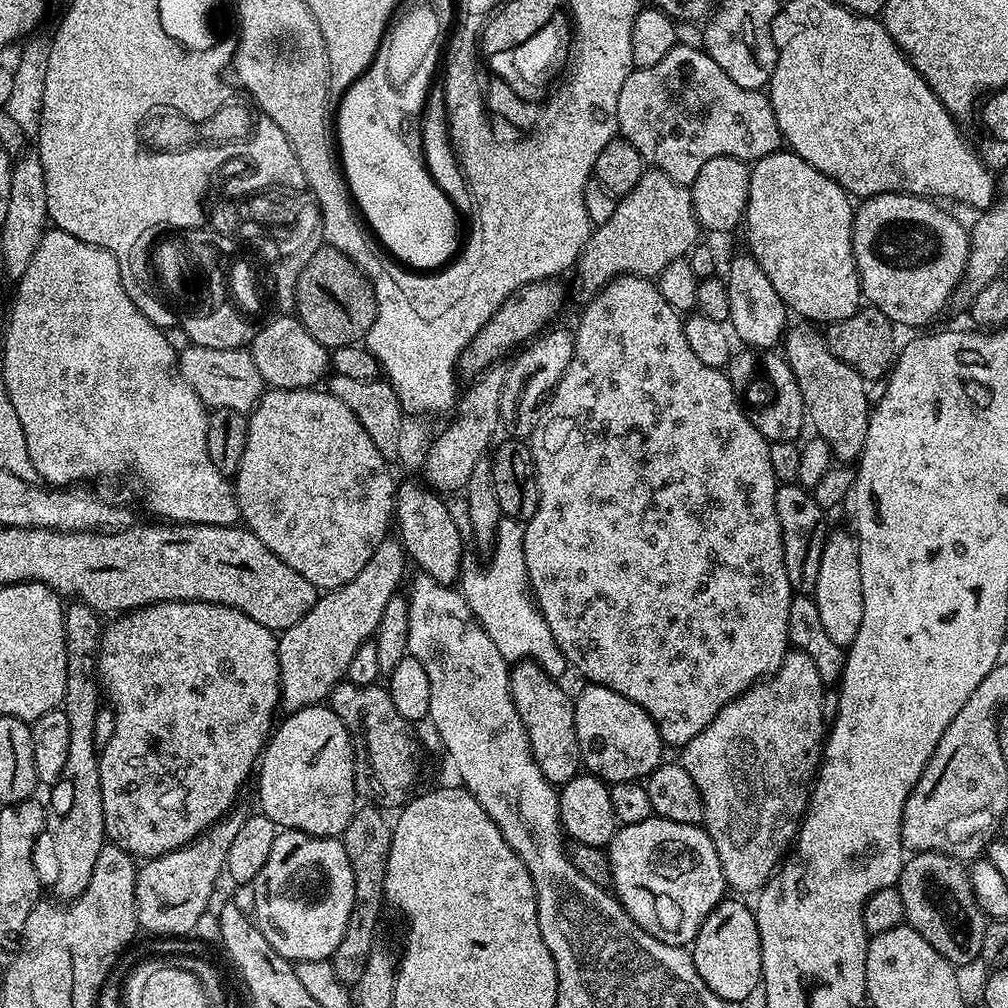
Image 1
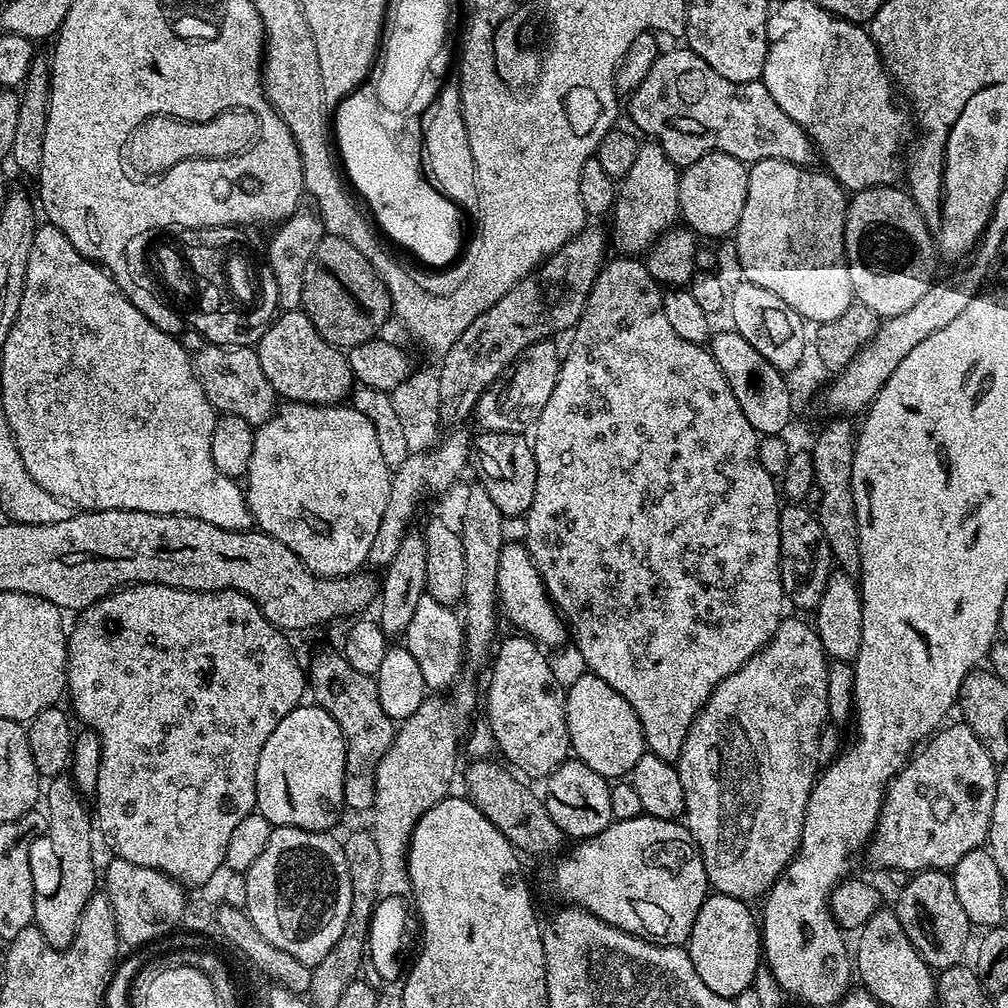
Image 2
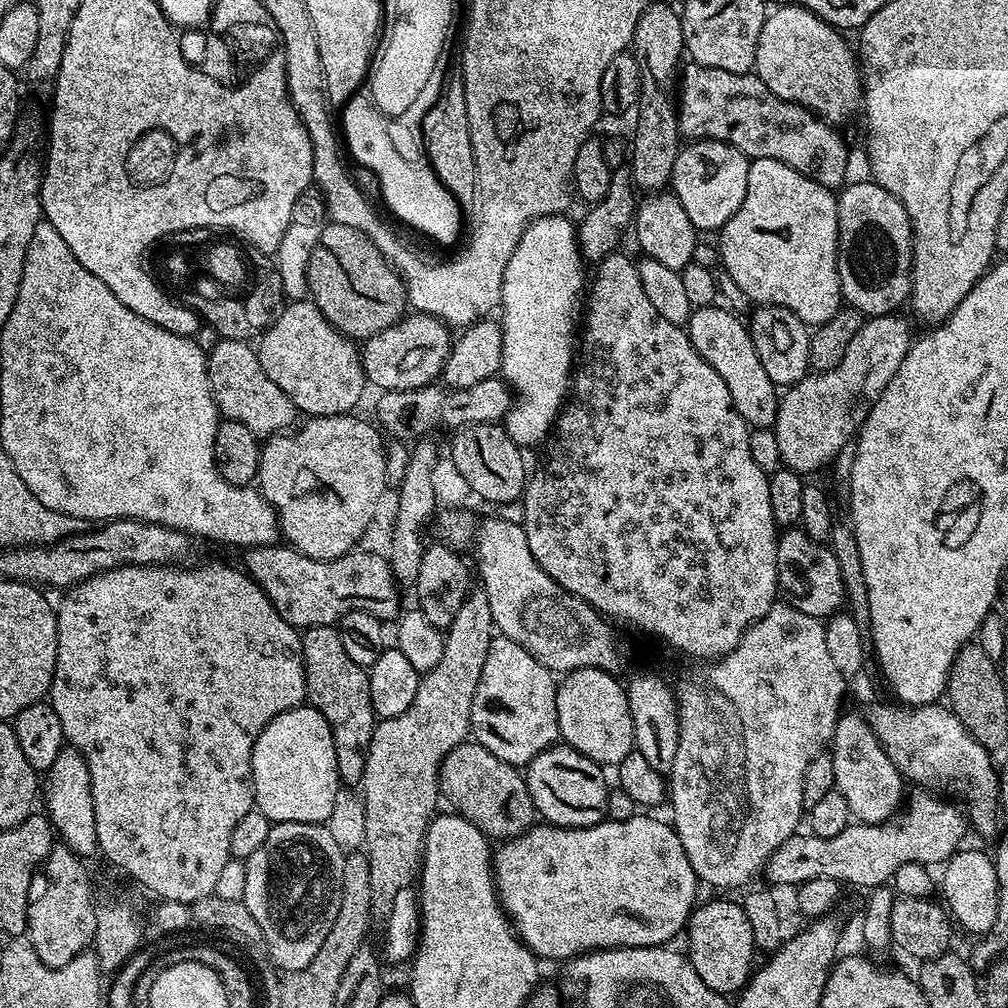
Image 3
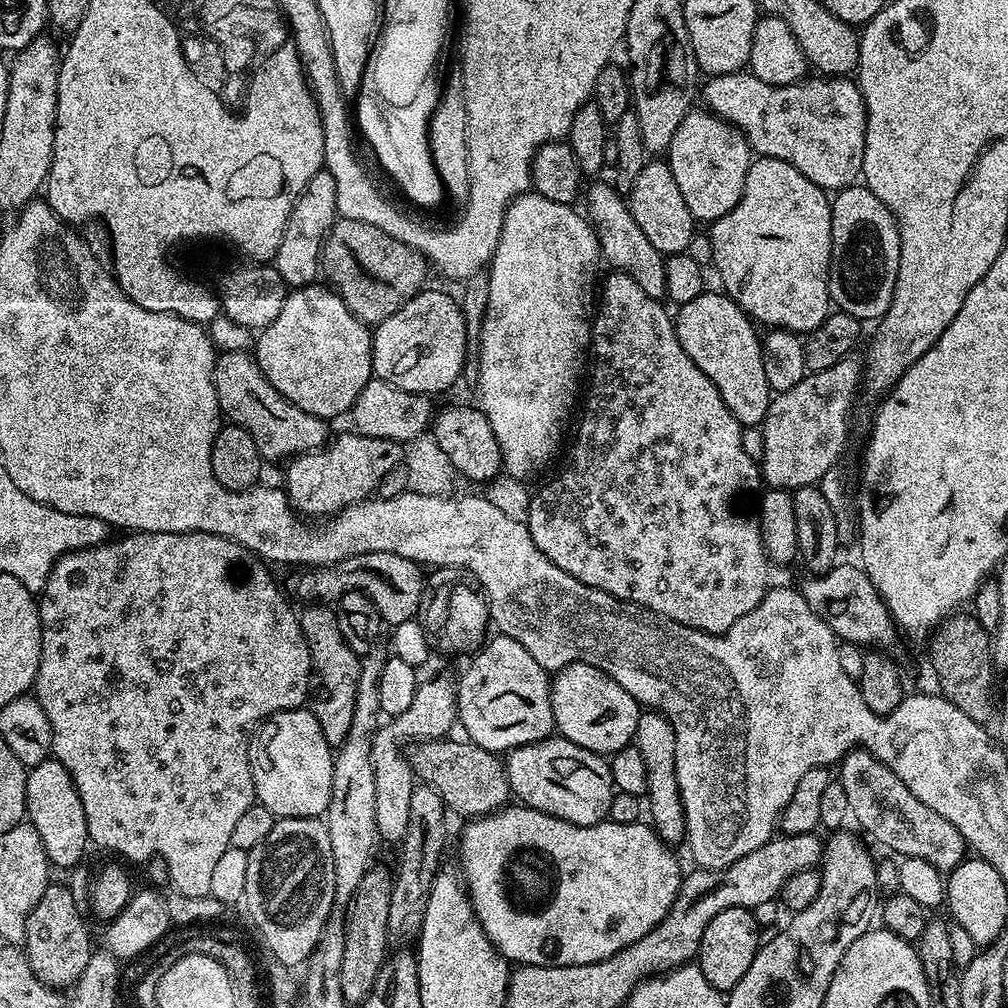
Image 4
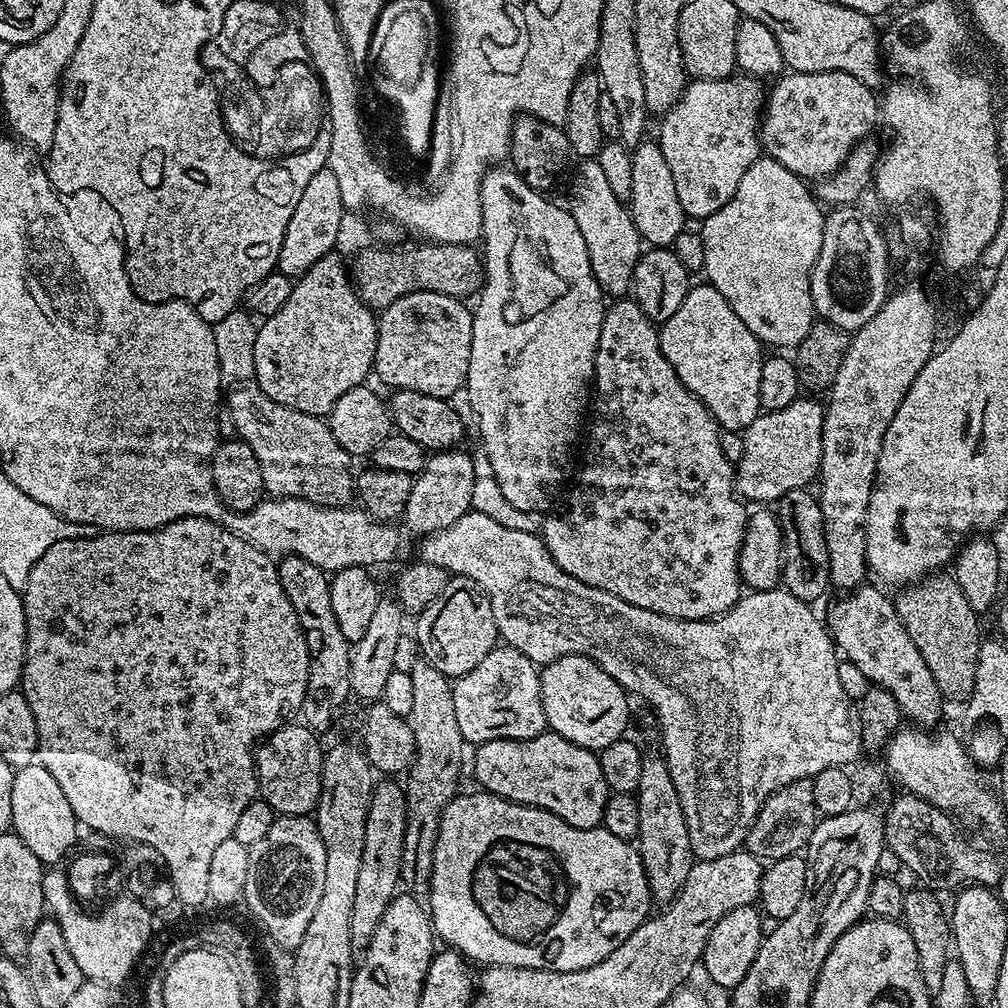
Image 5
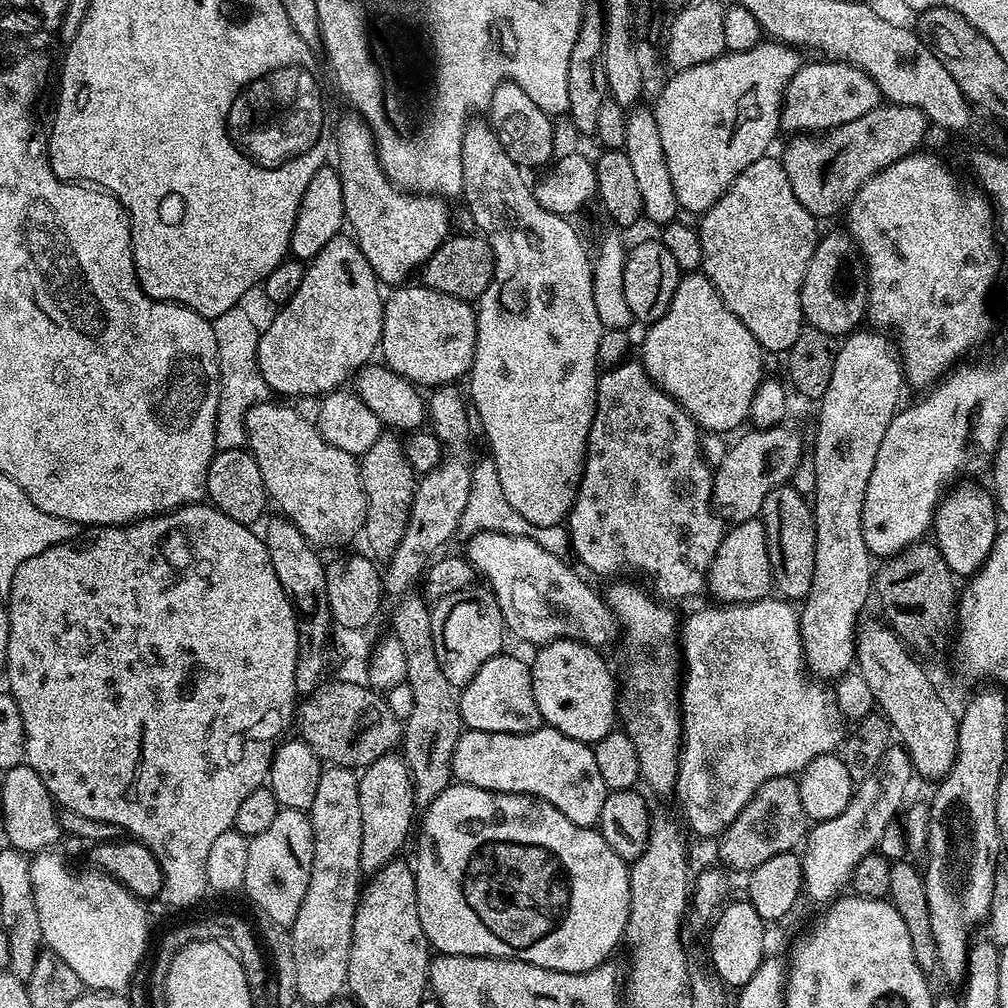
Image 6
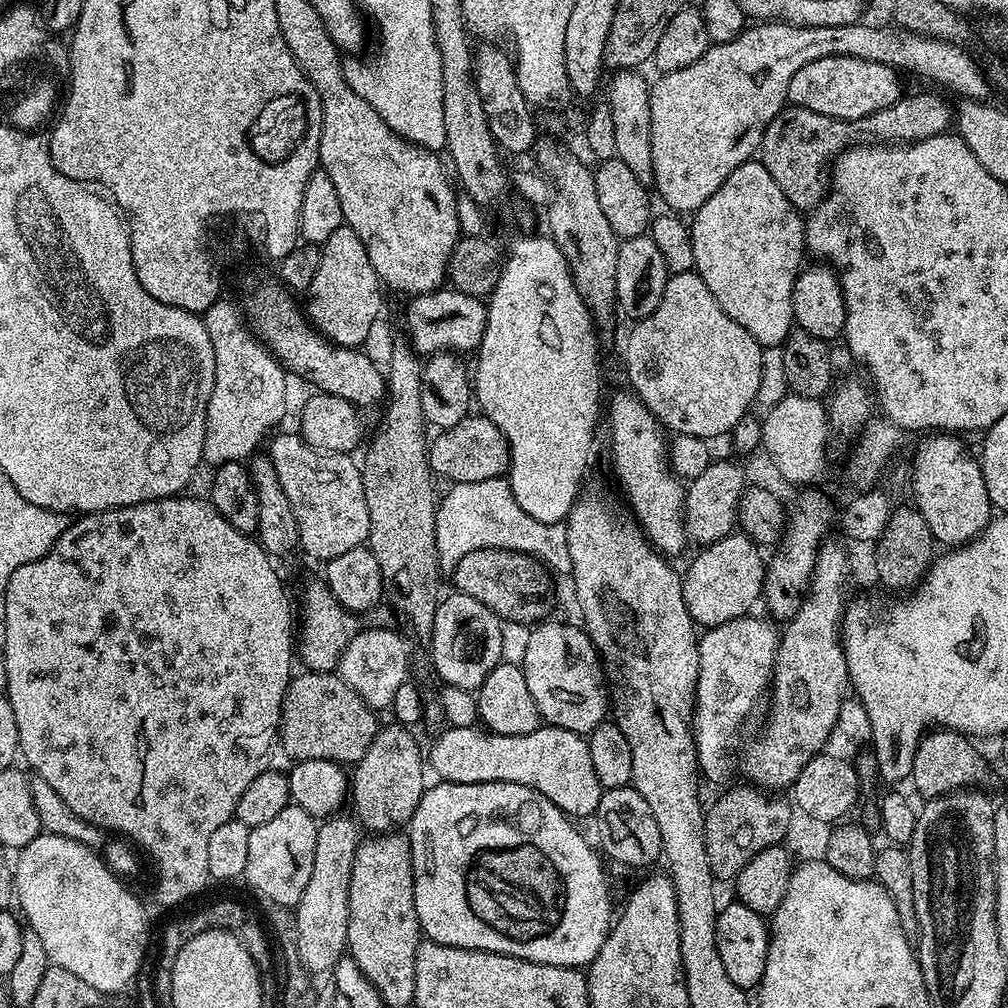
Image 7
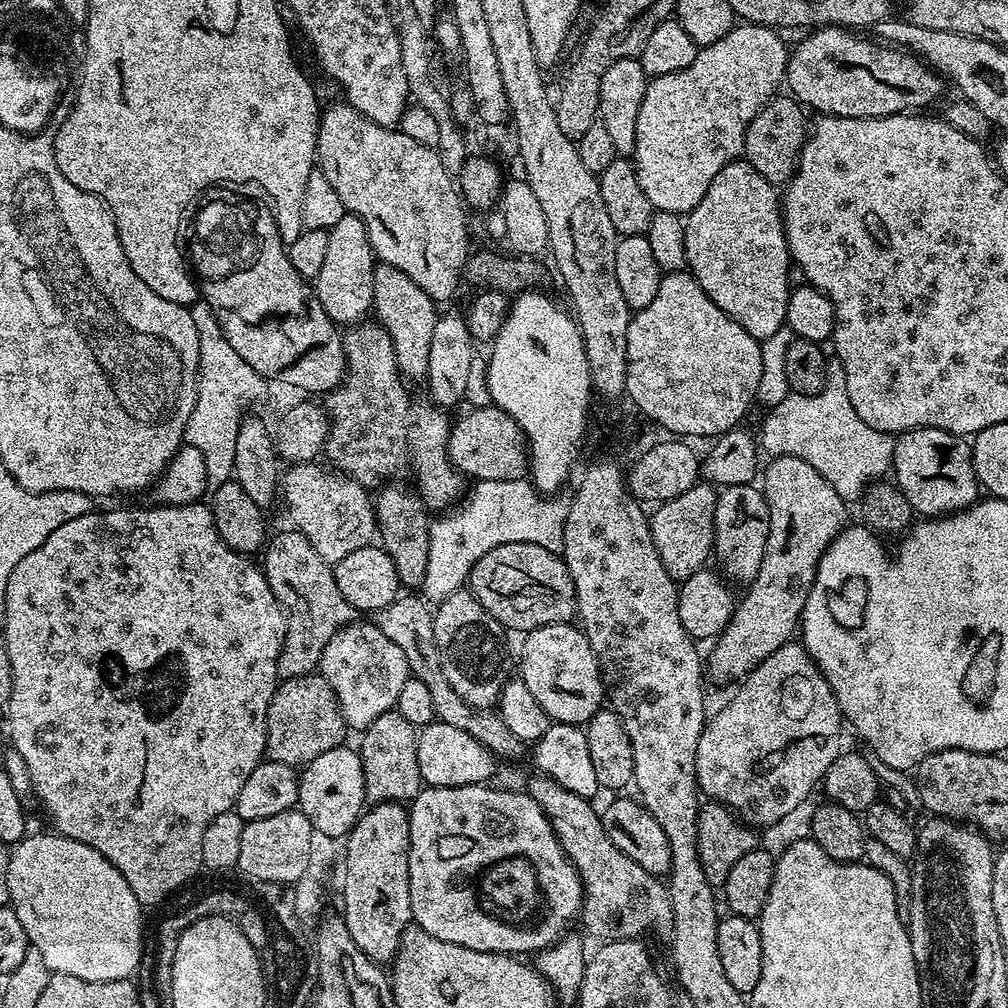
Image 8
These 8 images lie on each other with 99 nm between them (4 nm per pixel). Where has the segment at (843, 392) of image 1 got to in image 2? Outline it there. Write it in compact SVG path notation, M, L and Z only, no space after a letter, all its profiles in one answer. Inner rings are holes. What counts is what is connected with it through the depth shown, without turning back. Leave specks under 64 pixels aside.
M834 418L818 432L810 449L814 462L816 490L820 498L816 513L822 526L823 536L830 546L835 565L851 577L857 577L861 568L861 539L858 538L857 512L854 510L852 488L855 431L851 421Z

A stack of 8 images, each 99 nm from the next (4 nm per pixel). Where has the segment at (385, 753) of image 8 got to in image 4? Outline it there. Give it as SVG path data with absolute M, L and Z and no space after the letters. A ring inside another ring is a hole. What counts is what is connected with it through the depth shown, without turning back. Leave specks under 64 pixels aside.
M379 866L368 869L358 886L355 897L350 905L344 921L344 945L342 946L342 994L349 1006L358 1006L370 994L374 982L378 978L380 968L390 955L387 938L387 922L392 905L392 882L394 876Z

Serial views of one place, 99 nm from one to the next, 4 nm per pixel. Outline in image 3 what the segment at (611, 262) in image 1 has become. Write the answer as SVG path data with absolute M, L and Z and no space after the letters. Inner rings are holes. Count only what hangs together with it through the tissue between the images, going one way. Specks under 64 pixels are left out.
M649 3L632 35L631 47L640 60L642 90L636 116L636 133L630 136L630 167L637 189L652 194L671 181L674 162L682 147L678 119L678 77L682 72L680 59L686 49L680 13L668 4Z

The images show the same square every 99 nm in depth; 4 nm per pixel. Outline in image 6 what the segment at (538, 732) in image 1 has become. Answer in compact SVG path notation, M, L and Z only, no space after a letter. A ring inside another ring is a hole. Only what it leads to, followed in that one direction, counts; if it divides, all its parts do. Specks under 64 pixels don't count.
M507 654L491 656L478 670L478 674L474 674L474 678L463 685L458 699L460 718L463 727L468 730L518 734L533 732L542 724L538 702L534 702L532 670L527 659L519 660Z

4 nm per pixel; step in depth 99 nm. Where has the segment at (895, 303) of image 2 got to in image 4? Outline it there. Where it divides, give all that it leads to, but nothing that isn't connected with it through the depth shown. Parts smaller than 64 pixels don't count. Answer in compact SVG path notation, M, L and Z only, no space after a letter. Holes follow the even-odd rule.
M863 183L839 189L831 197L832 257L828 295L837 309L858 321L879 321L892 301L900 261L900 231L890 210Z

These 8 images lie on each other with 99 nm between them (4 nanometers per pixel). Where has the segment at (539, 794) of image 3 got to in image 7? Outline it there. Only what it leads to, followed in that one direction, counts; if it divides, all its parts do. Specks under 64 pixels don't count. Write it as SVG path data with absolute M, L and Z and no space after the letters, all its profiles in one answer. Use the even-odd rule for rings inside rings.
M448 726L445 729L445 732L432 744L432 756L430 752L431 771L433 768L440 775L437 777L441 781L450 784L481 784L497 780L498 782L514 782L522 786L530 786L541 792L546 798L550 798L550 802L554 802L554 806L558 806L569 818L591 817L600 804L602 789L598 782L598 774L594 774L594 762L590 762L587 739L579 732L541 726L530 734L507 736L487 731L480 726L470 728Z

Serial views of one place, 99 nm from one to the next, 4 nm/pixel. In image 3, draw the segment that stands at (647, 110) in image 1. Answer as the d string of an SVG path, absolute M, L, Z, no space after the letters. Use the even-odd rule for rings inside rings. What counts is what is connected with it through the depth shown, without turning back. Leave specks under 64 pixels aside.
M692 62L683 69L678 80L678 119L681 137L694 140L725 140L743 156L752 160L774 158L794 170L804 173L806 178L821 184L823 188L839 189L845 183L848 172L848 148L837 129L827 120L808 111L807 108L779 100L755 74L727 72L713 68L701 68Z

